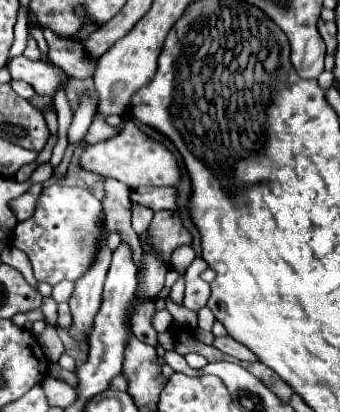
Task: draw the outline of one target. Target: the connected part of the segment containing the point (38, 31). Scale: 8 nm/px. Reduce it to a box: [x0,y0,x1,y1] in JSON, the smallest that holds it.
[30,25,51,63]

